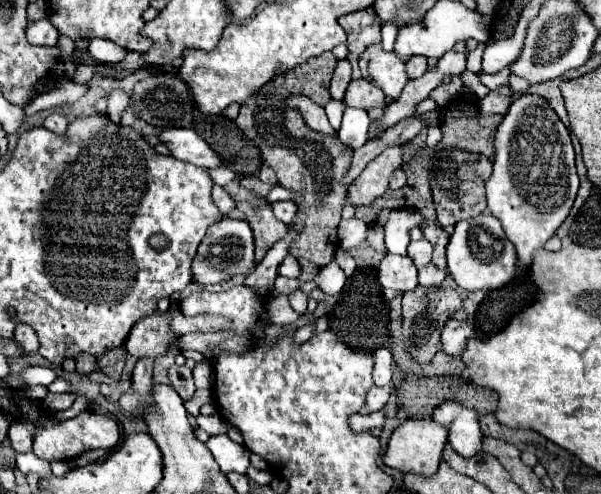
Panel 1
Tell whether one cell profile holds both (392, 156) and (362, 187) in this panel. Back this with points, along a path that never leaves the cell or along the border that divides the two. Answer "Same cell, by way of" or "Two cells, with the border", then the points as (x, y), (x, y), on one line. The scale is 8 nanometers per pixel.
Same cell, by way of (374, 168)

